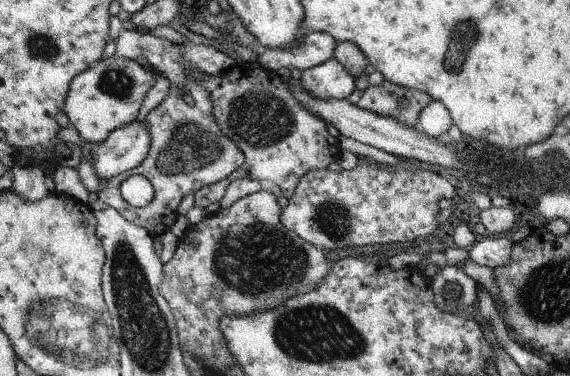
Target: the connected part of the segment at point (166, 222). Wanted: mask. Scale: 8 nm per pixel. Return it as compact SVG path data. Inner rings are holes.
M187 66L184 73L187 77L187 100L183 98L185 92L179 92L177 88L171 87L167 94L167 97L159 106L151 110L147 116L148 129L150 130L151 144L149 152L145 157L145 160L139 165L133 168L133 170L122 172L117 176L114 176L107 183L108 185L100 187L98 189L98 198L105 201L105 204L111 205L117 209L125 218L131 221L133 224L146 228L153 236L163 235L165 231L169 231L175 218L177 218L177 206L181 202L181 198L185 194L197 192L200 188L207 187L210 184L221 181L227 178L229 174L236 171L245 160L244 152L220 129L220 126L216 123L215 117L212 115L212 100L209 93L204 90L189 74L188 72L193 69L199 71L194 67ZM129 175L143 175L154 188L153 200L144 207L131 207L129 203L125 202L125 199L121 196L119 187L120 184L129 178Z

